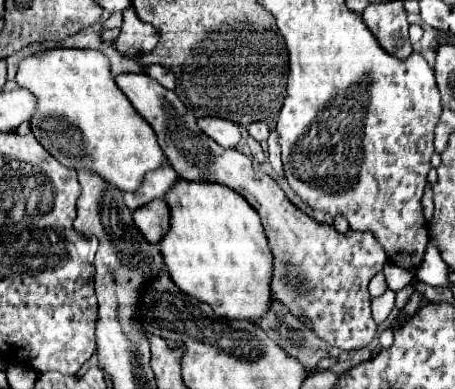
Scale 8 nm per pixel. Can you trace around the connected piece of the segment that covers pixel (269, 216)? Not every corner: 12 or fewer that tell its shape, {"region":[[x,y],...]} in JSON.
{"region":[[116,77],[186,181],[260,215],[272,297],[332,347],[370,345],[372,233],[318,223],[174,91]]}

